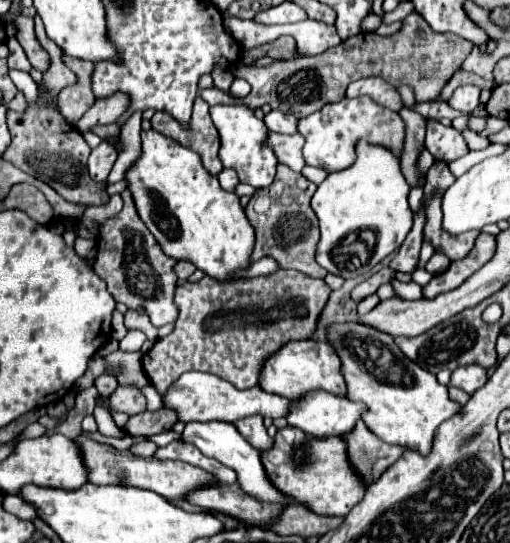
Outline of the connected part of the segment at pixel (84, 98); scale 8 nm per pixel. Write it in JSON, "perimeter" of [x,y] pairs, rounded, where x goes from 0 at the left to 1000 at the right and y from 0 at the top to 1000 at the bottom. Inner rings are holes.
{"perimeter":[[[122,94],[122,112],[133,120],[133,127],[141,127],[153,138],[153,153],[145,160],[133,160],[118,171],[118,201],[129,215],[129,223],[137,223],[141,230],[149,230],[149,223],[184,193],[184,179],[180,179],[180,164],[176,164],[176,138],[180,138],[180,116],[165,112],[165,109],[149,109],[137,105]]]}

